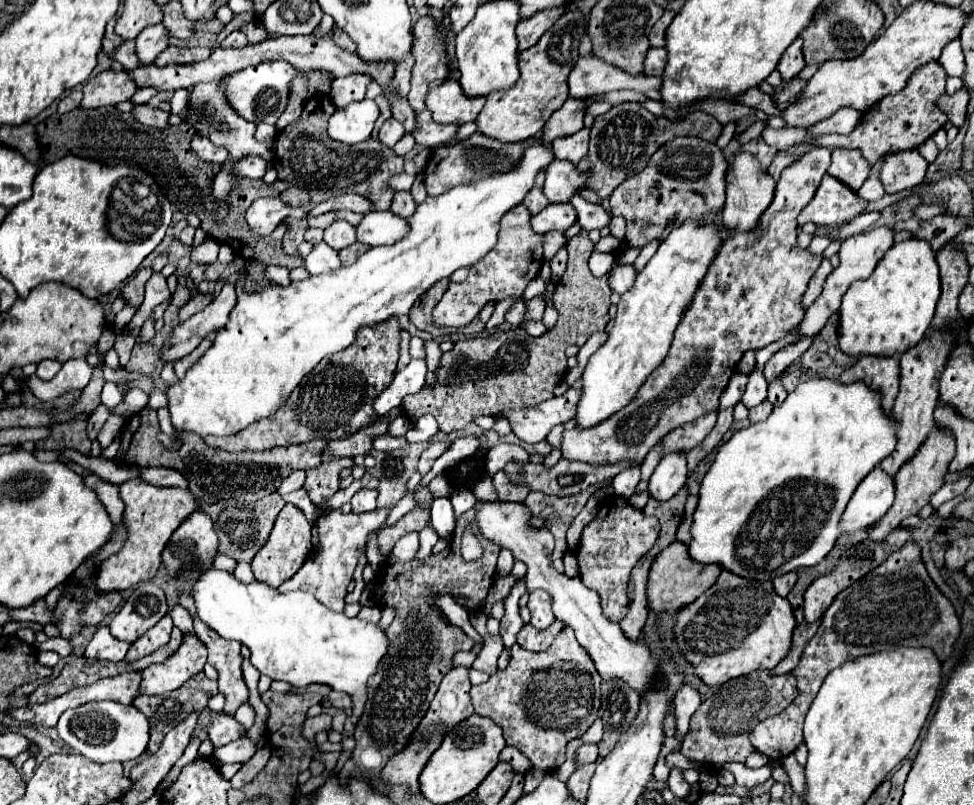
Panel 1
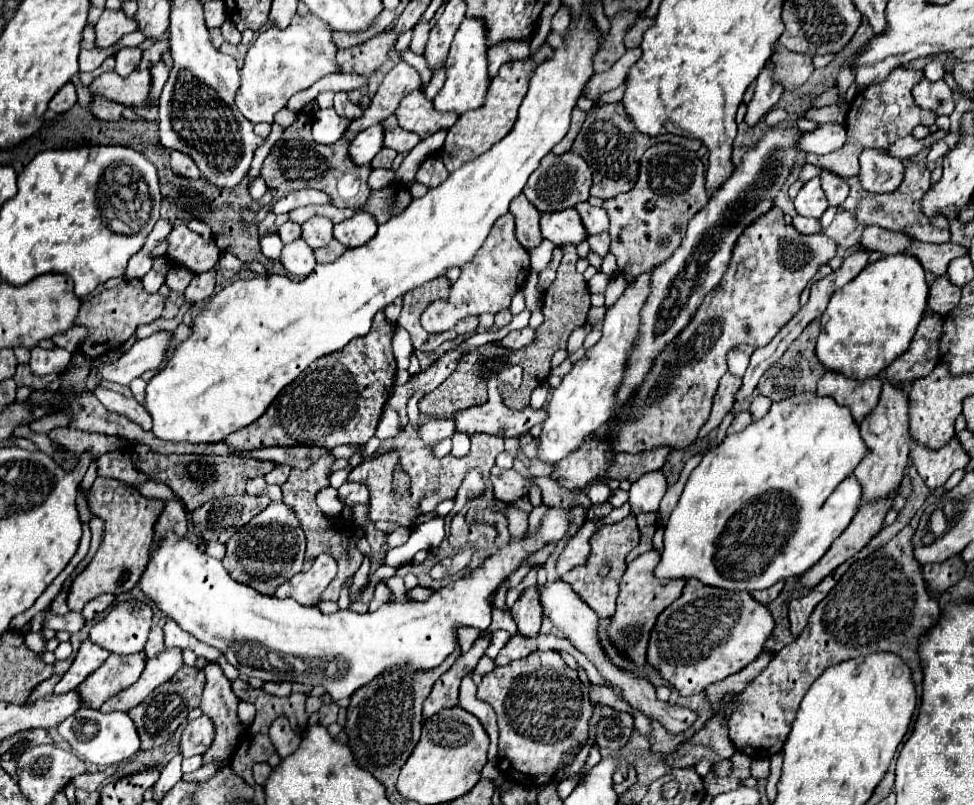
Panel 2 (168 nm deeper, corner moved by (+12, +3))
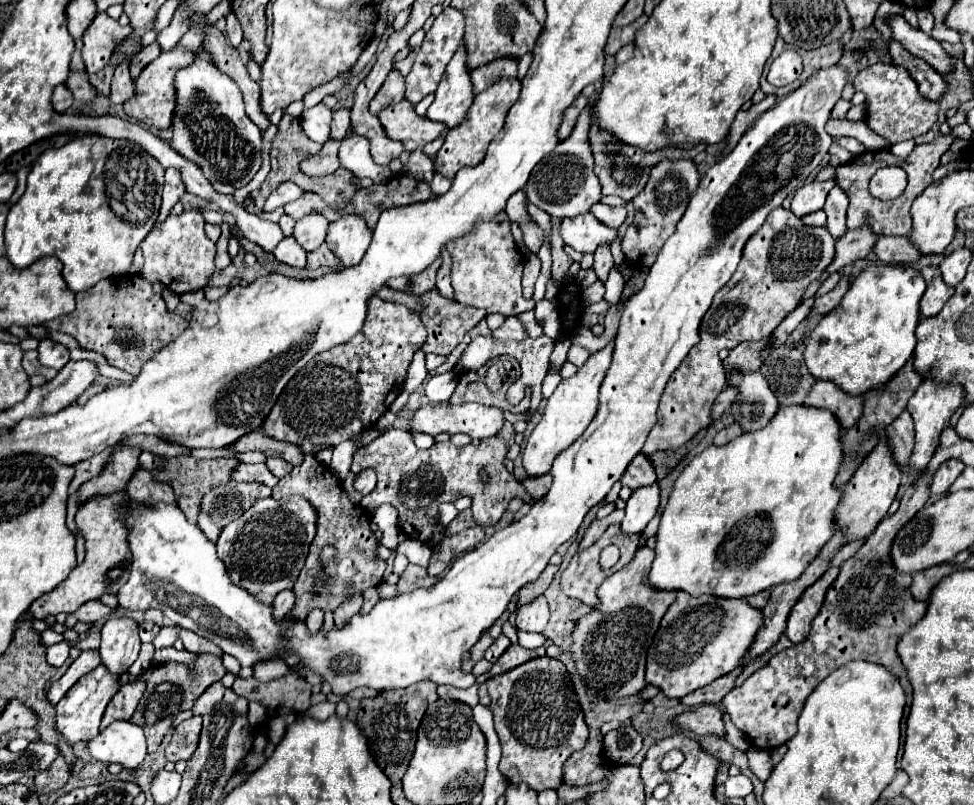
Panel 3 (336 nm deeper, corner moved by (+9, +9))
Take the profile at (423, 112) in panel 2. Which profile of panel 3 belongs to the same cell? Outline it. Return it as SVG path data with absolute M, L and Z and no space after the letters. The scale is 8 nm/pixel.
M405 100L401 104L395 104L393 108L385 108L377 118L387 138L403 142L403 148L407 152L423 148L427 142L445 132L441 124L433 124L429 118L417 116L415 110L405 104Z

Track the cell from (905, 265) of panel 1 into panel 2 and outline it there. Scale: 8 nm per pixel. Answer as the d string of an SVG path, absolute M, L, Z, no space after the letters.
M888 254L868 264L852 282L832 294L830 304L822 316L822 332L816 342L816 356L828 370L846 374L848 378L868 378L880 374L894 358L906 352L916 326L928 306L928 282L926 272L918 258L910 254Z

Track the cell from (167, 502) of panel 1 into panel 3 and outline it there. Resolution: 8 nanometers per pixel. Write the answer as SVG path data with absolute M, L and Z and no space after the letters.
M115 492L111 496L101 496L85 502L79 506L75 514L75 524L79 534L85 540L85 560L83 564L75 566L73 572L67 576L65 582L61 582L53 592L41 596L41 600L35 600L29 608L33 618L45 620L47 616L57 616L61 612L73 614L81 604L89 600L97 600L103 594L117 594L117 590L125 584L129 578L129 548L125 544L125 526L121 524L121 512L119 502L125 500L125 492Z

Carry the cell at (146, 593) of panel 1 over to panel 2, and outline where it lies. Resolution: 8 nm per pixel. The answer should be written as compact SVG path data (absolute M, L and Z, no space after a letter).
M126 600L90 628L90 640L114 654L134 654L144 648L152 628L152 606L144 600Z

